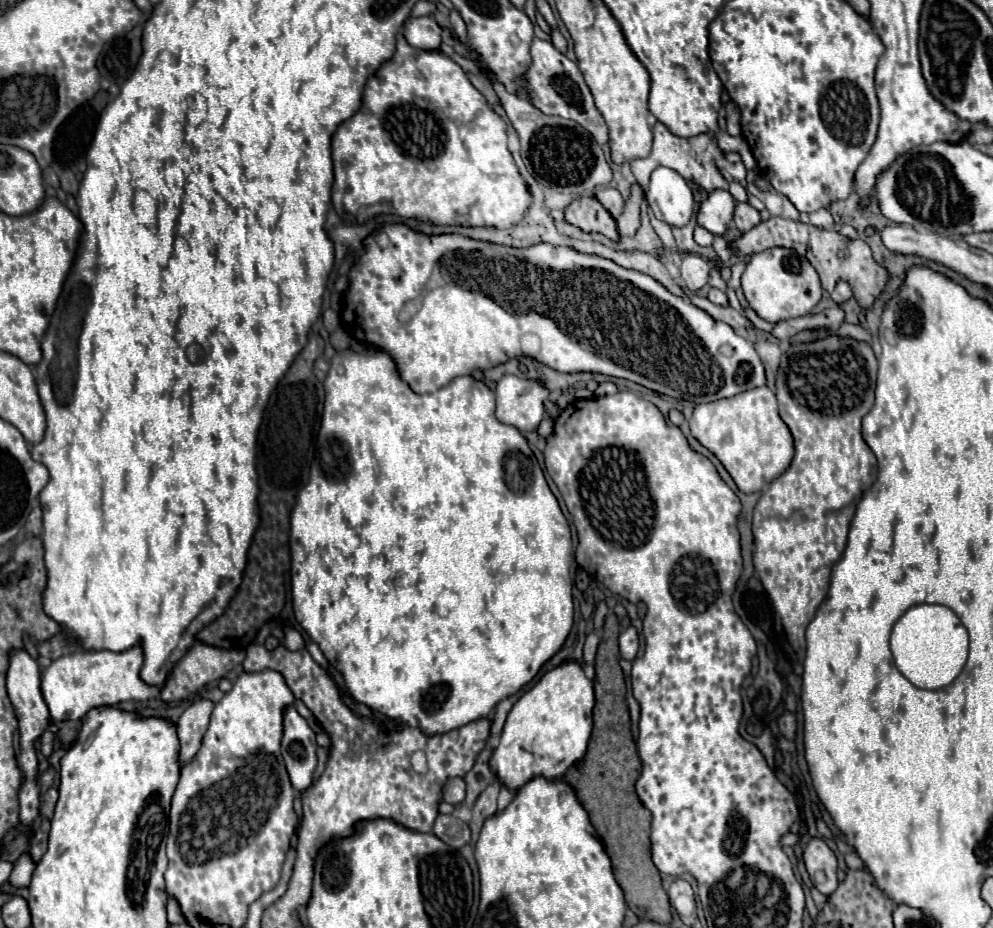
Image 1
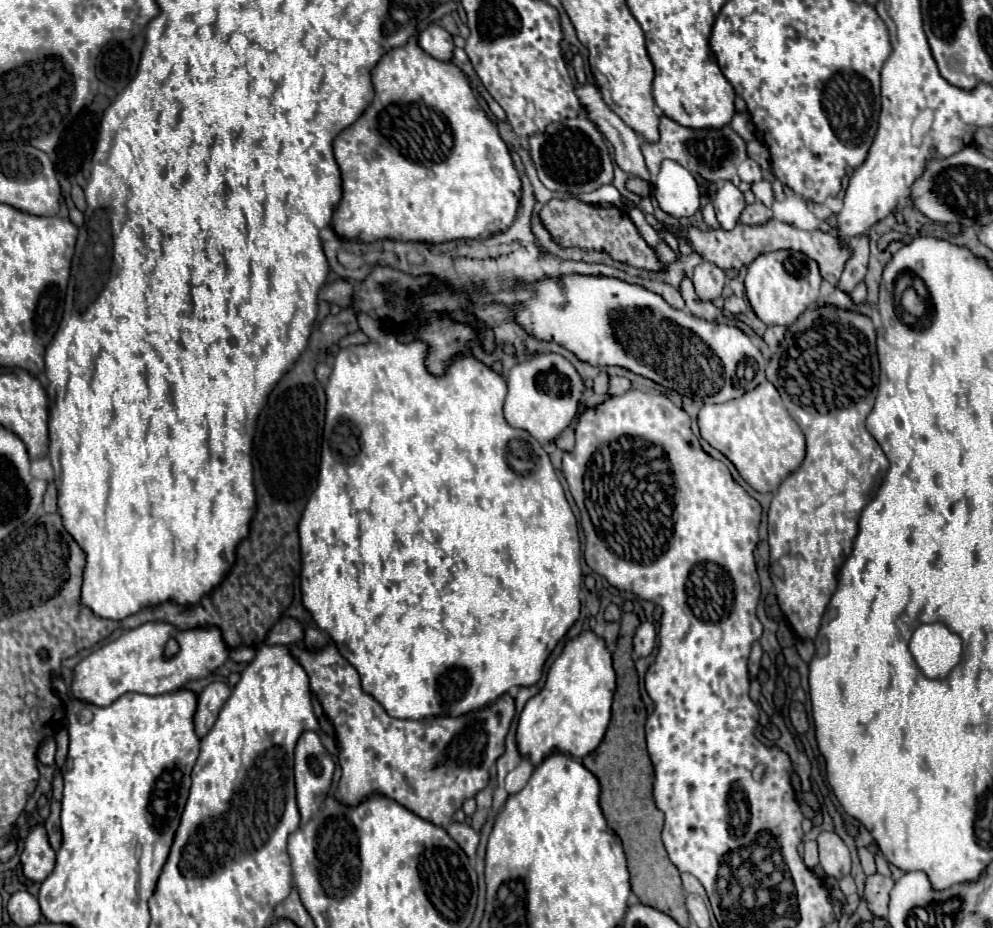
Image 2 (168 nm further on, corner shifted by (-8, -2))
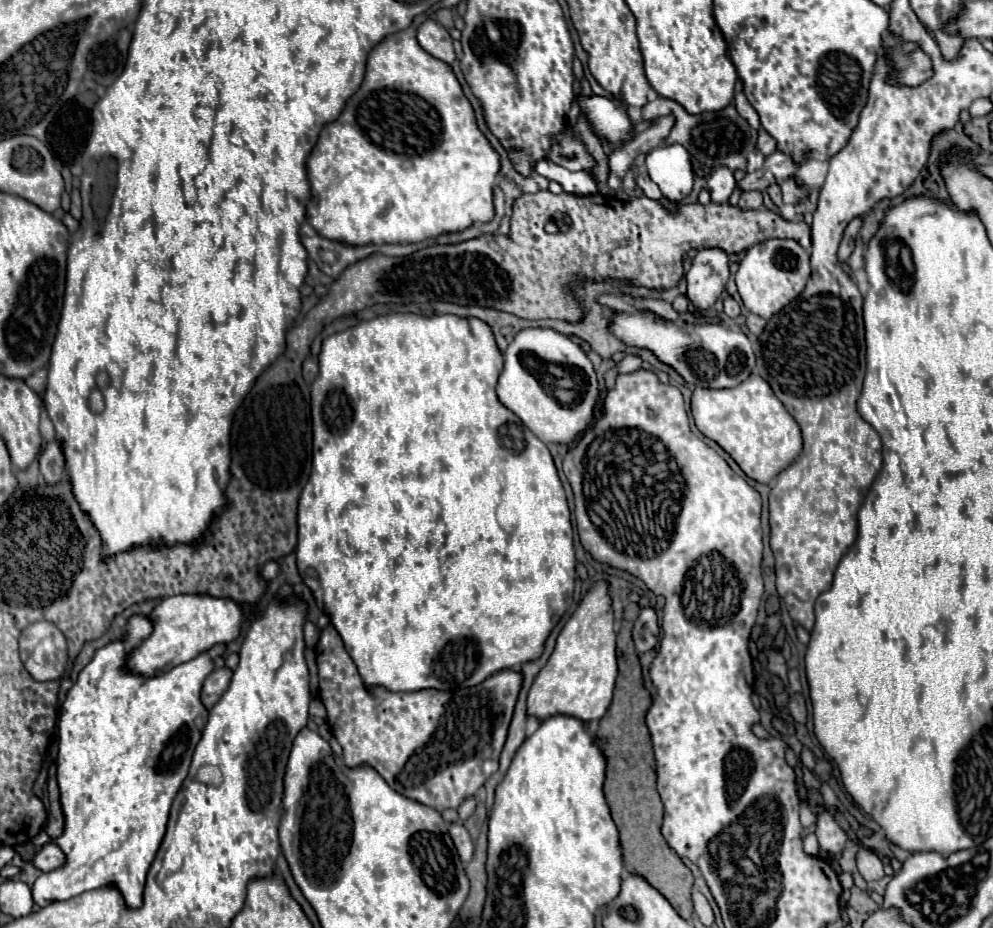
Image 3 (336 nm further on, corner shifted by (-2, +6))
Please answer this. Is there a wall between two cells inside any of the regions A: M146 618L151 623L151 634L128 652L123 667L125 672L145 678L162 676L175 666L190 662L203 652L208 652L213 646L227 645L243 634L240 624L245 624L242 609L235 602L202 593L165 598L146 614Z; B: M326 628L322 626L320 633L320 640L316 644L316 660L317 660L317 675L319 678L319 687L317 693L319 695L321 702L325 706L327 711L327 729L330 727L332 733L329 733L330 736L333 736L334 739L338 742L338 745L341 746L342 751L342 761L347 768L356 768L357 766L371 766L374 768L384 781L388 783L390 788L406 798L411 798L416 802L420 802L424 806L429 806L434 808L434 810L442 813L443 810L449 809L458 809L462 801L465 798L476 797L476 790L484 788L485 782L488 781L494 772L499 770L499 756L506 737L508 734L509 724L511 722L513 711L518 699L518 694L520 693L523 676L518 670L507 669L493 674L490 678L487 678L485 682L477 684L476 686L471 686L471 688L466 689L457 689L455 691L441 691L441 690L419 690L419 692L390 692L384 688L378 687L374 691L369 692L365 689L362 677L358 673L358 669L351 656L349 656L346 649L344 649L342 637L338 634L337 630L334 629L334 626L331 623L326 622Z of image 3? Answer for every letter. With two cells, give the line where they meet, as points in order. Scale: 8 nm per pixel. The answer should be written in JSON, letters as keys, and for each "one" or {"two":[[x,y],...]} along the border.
{"A":"one","B":"one"}

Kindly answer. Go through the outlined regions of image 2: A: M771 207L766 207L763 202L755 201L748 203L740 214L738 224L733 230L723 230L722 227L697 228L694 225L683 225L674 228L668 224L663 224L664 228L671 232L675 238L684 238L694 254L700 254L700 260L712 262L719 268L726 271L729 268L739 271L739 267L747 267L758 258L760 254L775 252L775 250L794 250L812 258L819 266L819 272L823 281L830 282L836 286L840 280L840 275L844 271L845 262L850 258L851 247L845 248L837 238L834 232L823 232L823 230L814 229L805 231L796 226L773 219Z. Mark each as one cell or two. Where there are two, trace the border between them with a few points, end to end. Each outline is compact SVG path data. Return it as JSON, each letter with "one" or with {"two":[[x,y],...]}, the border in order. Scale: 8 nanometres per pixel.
{"A":{"two":[[772,219],[753,225],[738,221]]}}

